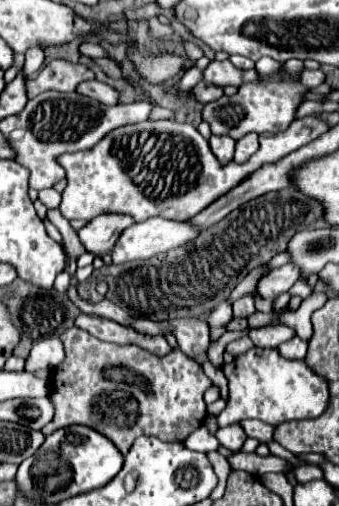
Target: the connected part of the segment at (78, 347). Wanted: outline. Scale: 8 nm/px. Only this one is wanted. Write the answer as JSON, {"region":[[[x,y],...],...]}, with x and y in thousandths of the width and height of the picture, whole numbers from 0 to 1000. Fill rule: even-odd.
{"region":[[[230,646],[189,654],[183,678],[195,690],[195,709],[159,729],[159,773],[147,777],[147,789],[165,804],[165,820],[130,844],[136,860],[201,840],[265,840],[324,864],[372,899],[395,868],[413,860],[448,860],[478,872],[543,872],[578,844],[602,836],[602,777],[614,765],[625,765],[625,753],[602,741],[596,725],[572,709],[549,706],[531,690],[466,706],[401,682],[342,682],[277,670],[265,658]]]}

